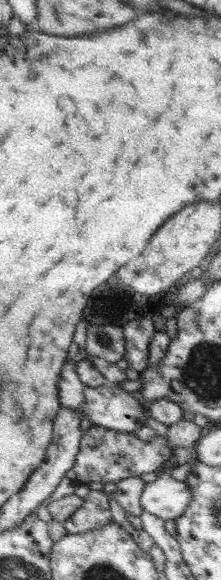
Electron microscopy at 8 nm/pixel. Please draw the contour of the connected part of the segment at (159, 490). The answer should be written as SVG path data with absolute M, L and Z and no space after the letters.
M168 466L163 469L155 481L146 484L142 494L144 510L163 520L183 516L193 500L192 487L186 481L175 480L170 471Z

